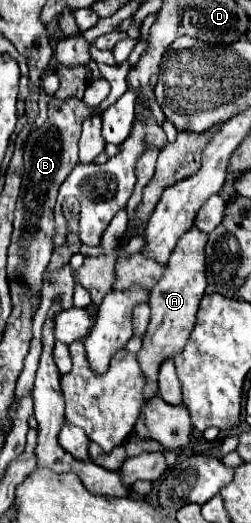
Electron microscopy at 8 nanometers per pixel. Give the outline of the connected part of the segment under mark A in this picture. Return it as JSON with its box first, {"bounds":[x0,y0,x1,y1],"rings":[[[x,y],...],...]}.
{"bounds":[137,227,207,399],"rings":[[[191,227],[173,249],[167,263],[167,271],[163,273],[159,283],[151,289],[151,301],[149,301],[151,321],[143,339],[143,347],[137,353],[139,365],[147,377],[147,387],[145,387],[147,399],[155,395],[159,365],[165,359],[175,357],[177,353],[183,351],[183,345],[187,343],[195,327],[195,315],[197,315],[199,301],[205,295],[205,285],[207,285],[205,283],[205,243],[207,243],[207,235],[201,233],[197,227]]]}

